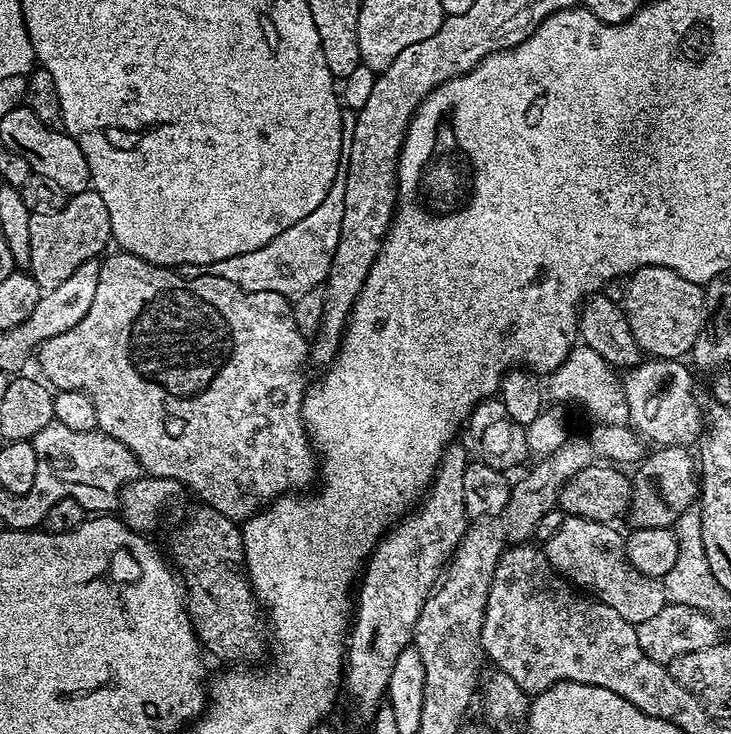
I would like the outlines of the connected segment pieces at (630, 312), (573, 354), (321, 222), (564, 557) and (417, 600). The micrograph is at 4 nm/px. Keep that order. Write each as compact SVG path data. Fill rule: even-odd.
M646 266L631 273L624 290L624 316L641 353L661 360L680 360L691 353L706 319L703 287L662 266Z
M581 343L572 347L568 351L568 356L547 377L546 392L560 404L577 404L580 408L585 408L592 416L597 416L597 421L605 424L628 424L628 403L624 397L624 385L617 369L602 358L595 350L590 350L590 346Z
M337 178L324 193L322 202L302 222L282 230L278 238L266 242L250 254L238 254L234 258L219 260L207 265L207 275L226 278L247 292L266 290L289 298L301 296L311 288L321 287L328 279L330 262L334 258L334 246L338 246L338 234L342 230L342 210L344 209L344 181Z
M565 516L562 526L558 526L554 538L543 545L542 551L553 568L567 577L577 589L610 606L610 610L618 610L626 622L638 625L646 622L646 618L654 618L654 614L664 608L664 586L660 580L628 567L622 559L621 549L612 548L612 539L616 536L614 529L612 524Z
M463 443L449 444L447 452L440 459L440 467L436 469L436 477L422 499L385 535L366 561L362 583L359 585L360 604L358 600L358 607L350 624L350 635L346 640L346 688L348 684L352 700L356 703L356 712L360 716L375 716L381 704L385 703L394 662L398 662L398 654L402 654L402 650L413 643L422 606L426 606L428 597L432 595L442 573L447 569L448 561L468 533L470 521L466 514L466 502L462 498L462 478L469 463L470 452Z

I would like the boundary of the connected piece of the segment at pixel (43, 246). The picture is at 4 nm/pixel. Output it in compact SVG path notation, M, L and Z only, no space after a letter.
M94 190L79 192L66 202L66 206L62 206L62 210L50 214L33 212L30 218L30 266L27 271L36 279L41 290L53 288L58 286L58 282L66 282L66 278L70 278L82 263L99 257L100 251L110 244L111 240L112 227L106 202L102 202L102 198Z

